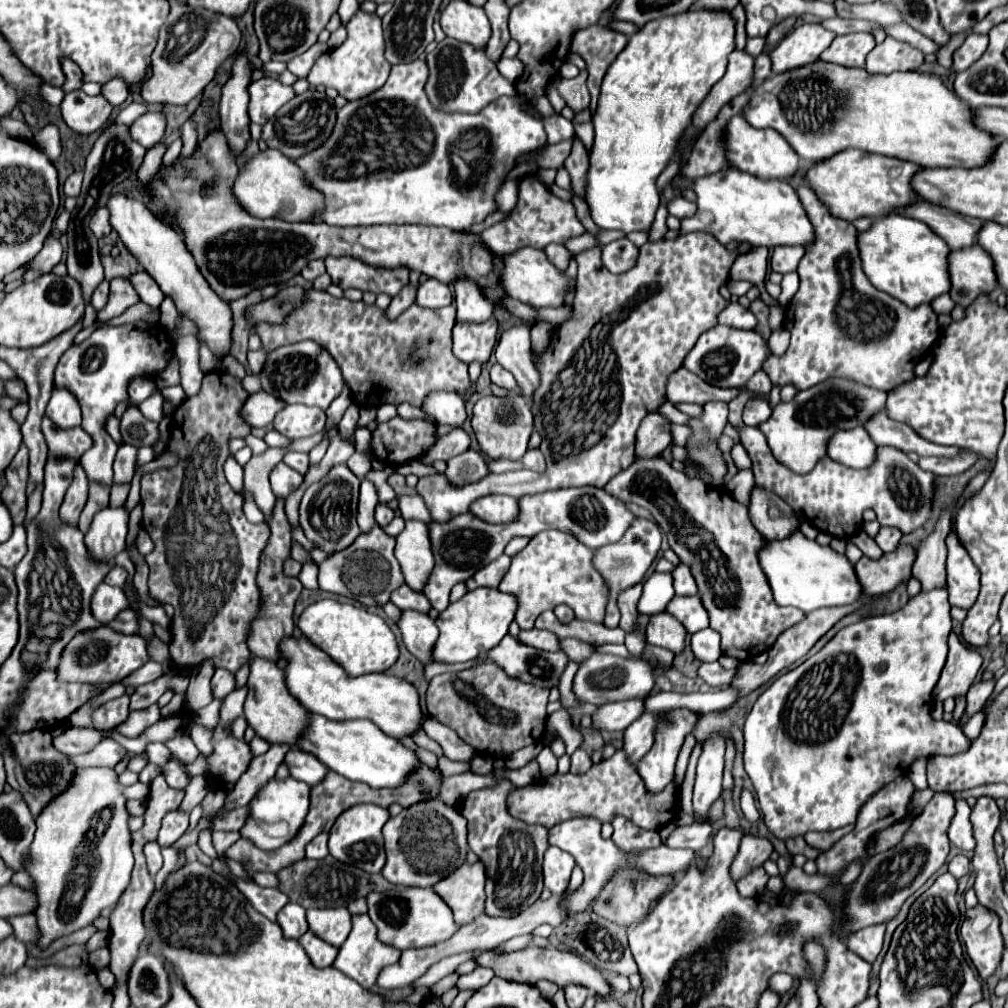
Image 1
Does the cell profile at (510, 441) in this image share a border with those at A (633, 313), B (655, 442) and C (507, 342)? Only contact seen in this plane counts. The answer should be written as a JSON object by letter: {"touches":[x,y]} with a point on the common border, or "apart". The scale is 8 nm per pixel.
{"A":{"touches":[533,417]},"B":"apart","C":{"touches":[524,399]}}

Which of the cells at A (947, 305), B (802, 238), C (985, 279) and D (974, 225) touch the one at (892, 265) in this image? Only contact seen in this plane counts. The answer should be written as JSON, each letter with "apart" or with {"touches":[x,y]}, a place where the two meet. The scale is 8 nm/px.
{"A":{"touches":[938,297]},"B":"apart","C":{"touches":[950,272]},"D":{"touches":[930,228]}}

